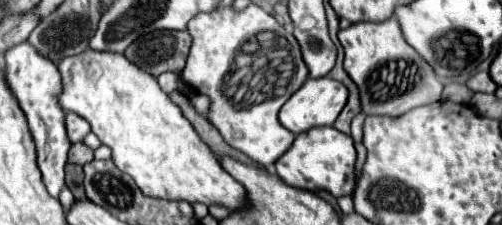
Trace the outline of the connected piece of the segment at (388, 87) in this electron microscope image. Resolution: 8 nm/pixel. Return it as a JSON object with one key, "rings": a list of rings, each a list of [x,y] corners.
{"rings":[[[395,17],[383,23],[353,23],[351,27],[339,31],[339,41],[345,49],[345,71],[359,87],[361,111],[365,115],[399,117],[413,107],[429,105],[441,99],[443,85],[439,77],[433,67],[403,39]]]}

